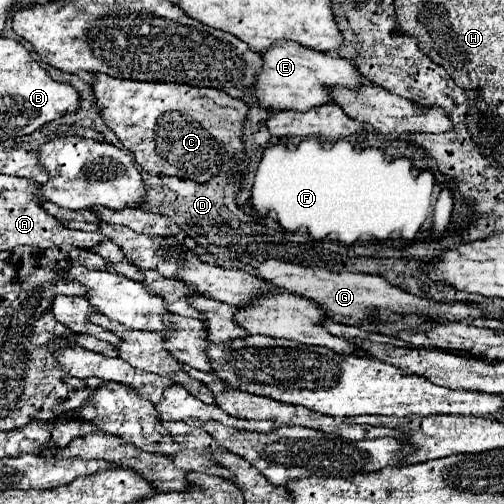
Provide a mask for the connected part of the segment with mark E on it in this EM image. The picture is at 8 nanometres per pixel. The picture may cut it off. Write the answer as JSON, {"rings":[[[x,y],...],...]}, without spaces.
{"rings":[[[279,42],[271,50],[263,54],[263,72],[257,76],[255,88],[263,90],[263,96],[259,98],[259,106],[271,108],[271,110],[311,110],[313,106],[331,102],[331,90],[335,86],[345,86],[349,90],[359,90],[369,80],[357,70],[357,66],[351,60],[345,58],[333,58],[325,52],[309,50],[305,46],[299,46],[297,42]]]}

